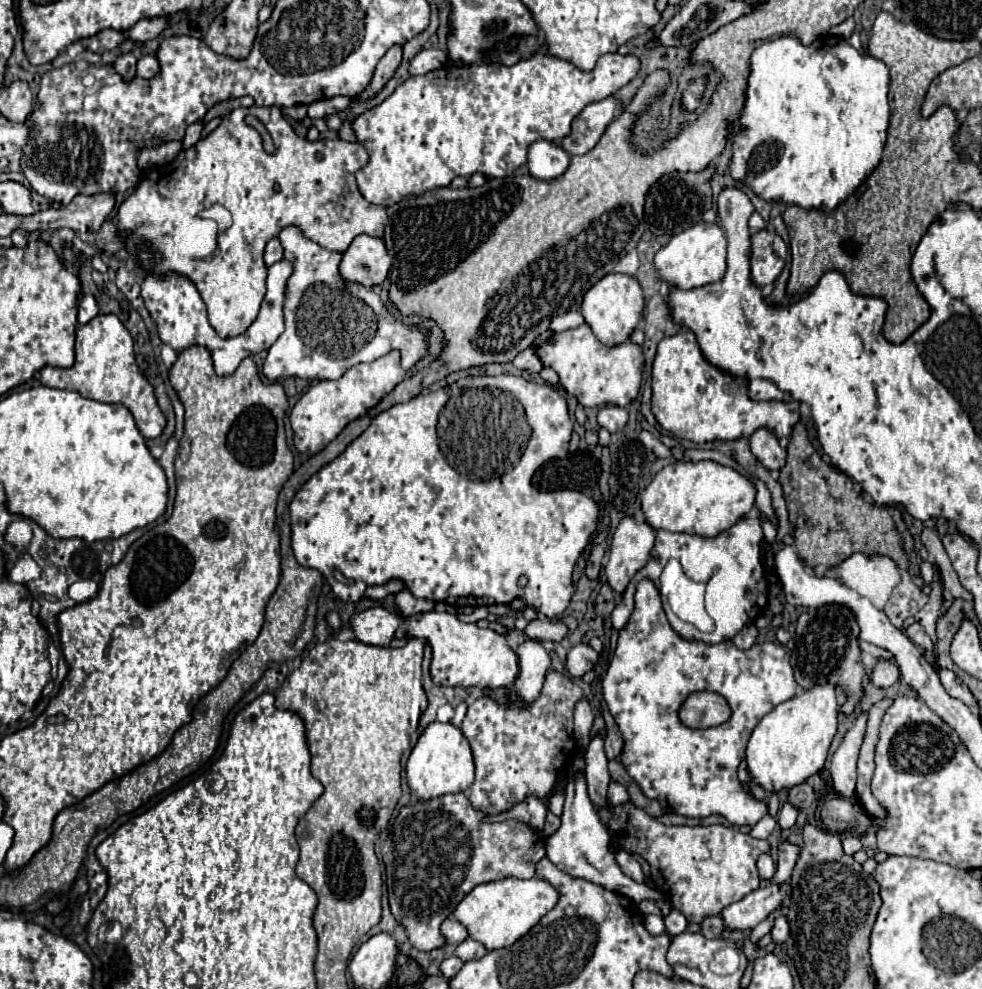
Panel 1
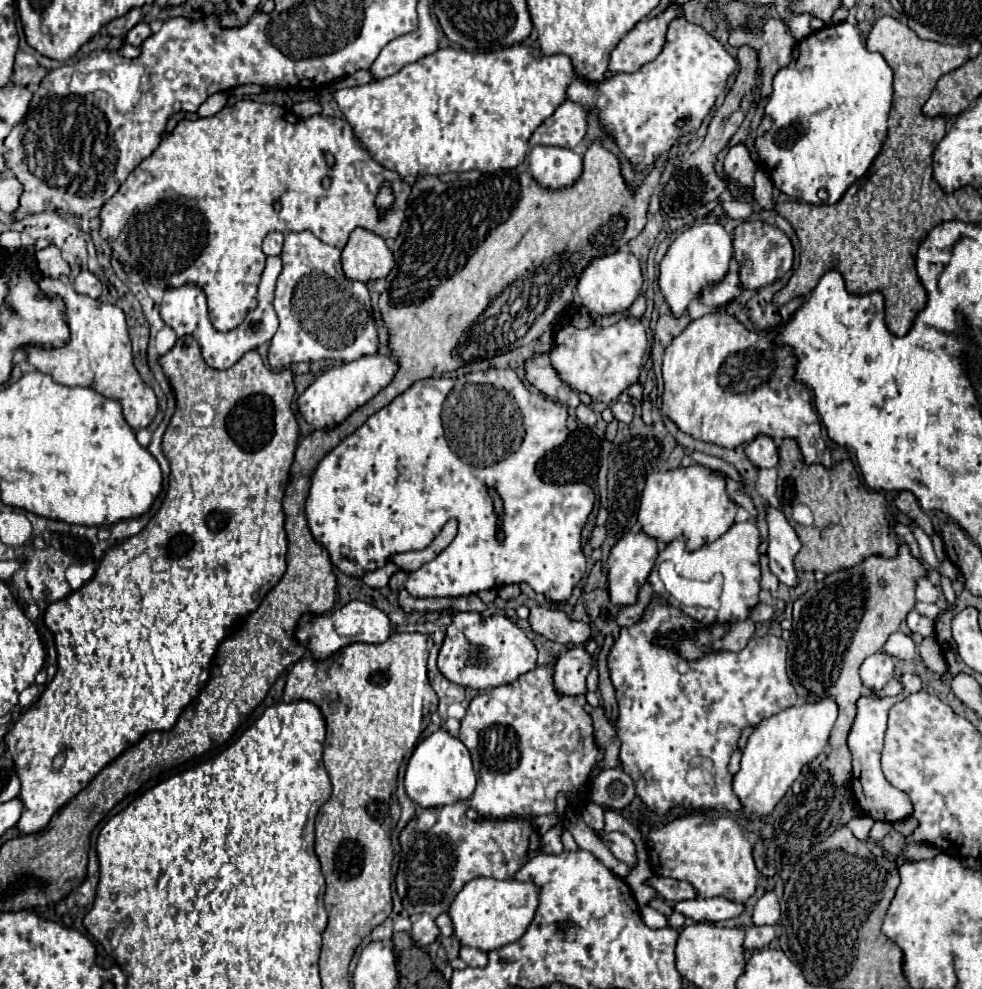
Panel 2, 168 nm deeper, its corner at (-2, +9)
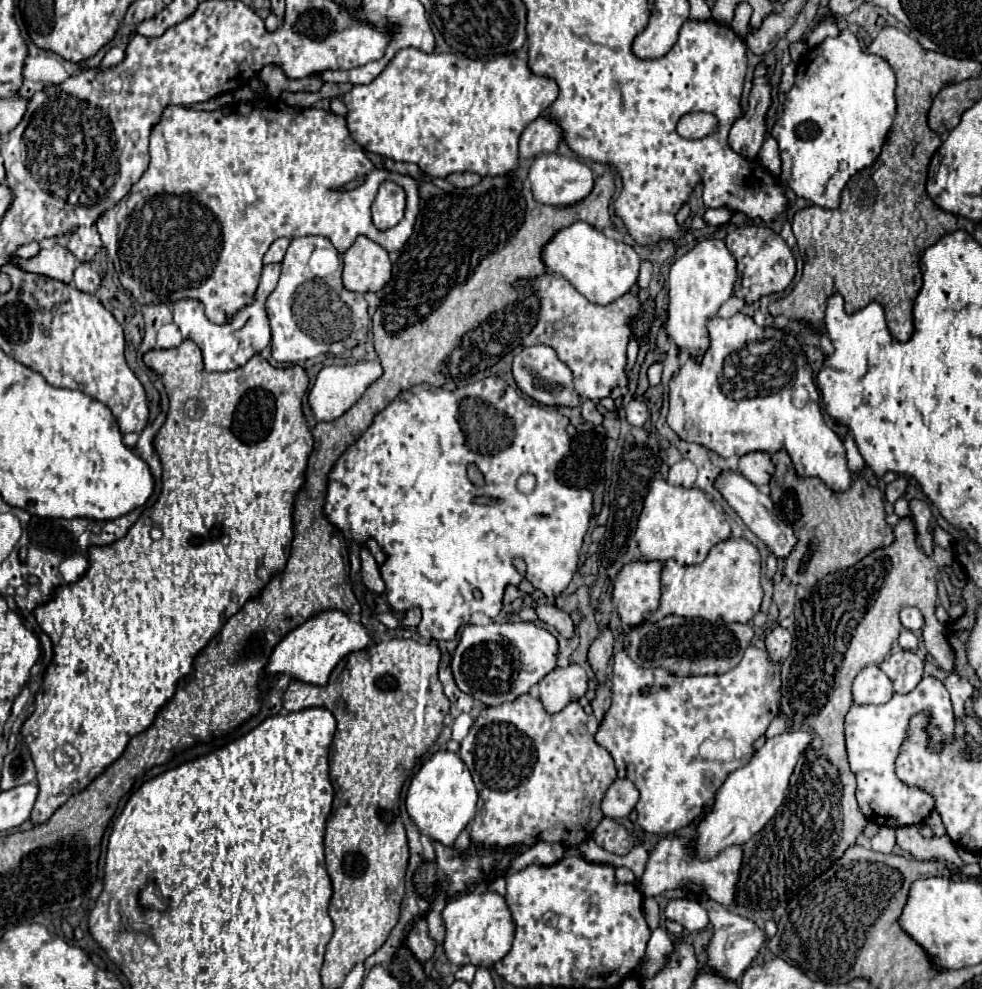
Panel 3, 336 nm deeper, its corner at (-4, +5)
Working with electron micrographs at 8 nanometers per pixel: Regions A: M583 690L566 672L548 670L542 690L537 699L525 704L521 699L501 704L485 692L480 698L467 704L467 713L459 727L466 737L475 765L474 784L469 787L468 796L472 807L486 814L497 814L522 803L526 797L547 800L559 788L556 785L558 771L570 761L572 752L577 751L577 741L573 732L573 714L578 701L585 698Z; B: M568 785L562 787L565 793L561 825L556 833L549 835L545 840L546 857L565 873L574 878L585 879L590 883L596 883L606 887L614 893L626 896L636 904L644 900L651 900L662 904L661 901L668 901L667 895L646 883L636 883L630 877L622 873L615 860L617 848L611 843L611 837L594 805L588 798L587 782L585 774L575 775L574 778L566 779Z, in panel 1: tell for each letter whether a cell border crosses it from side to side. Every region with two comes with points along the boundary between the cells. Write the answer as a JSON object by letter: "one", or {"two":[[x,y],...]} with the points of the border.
{"A":"one","B":"one"}

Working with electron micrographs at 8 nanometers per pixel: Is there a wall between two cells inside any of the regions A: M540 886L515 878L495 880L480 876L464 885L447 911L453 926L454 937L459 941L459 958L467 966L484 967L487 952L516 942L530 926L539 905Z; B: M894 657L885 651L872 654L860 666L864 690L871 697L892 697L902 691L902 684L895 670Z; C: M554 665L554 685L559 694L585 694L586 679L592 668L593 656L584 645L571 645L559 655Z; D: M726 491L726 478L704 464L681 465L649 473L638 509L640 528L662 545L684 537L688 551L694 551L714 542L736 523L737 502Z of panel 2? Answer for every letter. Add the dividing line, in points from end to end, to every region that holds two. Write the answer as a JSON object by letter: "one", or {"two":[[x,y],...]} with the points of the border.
{"A":{"two":[[461,945],[478,947],[486,953]]},"B":{"two":[[896,675],[882,687],[868,691]]},"C":"one","D":"one"}

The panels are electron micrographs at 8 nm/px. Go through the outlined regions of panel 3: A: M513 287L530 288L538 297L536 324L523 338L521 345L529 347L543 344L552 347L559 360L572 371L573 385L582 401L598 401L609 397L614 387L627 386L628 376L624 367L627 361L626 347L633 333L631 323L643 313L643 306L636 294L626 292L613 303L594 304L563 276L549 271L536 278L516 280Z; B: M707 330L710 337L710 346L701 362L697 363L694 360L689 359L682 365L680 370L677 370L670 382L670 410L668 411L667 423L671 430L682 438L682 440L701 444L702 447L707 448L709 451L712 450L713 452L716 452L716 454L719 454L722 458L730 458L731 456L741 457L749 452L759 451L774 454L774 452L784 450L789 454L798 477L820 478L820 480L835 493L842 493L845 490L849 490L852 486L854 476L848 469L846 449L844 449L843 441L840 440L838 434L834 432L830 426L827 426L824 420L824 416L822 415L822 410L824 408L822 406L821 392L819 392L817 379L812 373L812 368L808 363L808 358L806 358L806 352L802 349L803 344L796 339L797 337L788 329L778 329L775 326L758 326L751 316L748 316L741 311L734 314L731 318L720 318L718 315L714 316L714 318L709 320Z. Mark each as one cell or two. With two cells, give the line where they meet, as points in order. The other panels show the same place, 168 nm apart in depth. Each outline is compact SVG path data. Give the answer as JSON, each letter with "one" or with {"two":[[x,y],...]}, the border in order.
{"A":"one","B":"one"}

